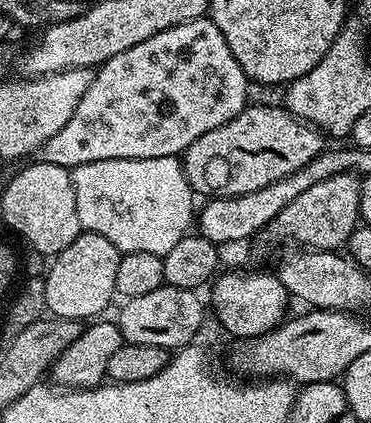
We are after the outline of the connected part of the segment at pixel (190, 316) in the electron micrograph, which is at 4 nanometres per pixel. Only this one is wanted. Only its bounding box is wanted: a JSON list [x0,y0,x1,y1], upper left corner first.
[116,285,202,349]

